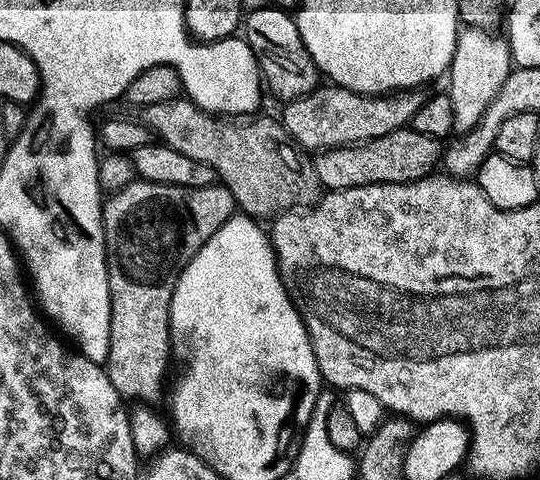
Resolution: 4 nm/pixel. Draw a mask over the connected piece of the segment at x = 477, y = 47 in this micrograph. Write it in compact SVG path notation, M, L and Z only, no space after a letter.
M464 27L459 30L452 64L448 66L446 74L447 80L452 80L446 88L446 94L453 103L453 123L457 130L467 131L476 126L514 68L507 43L496 35L486 29Z

